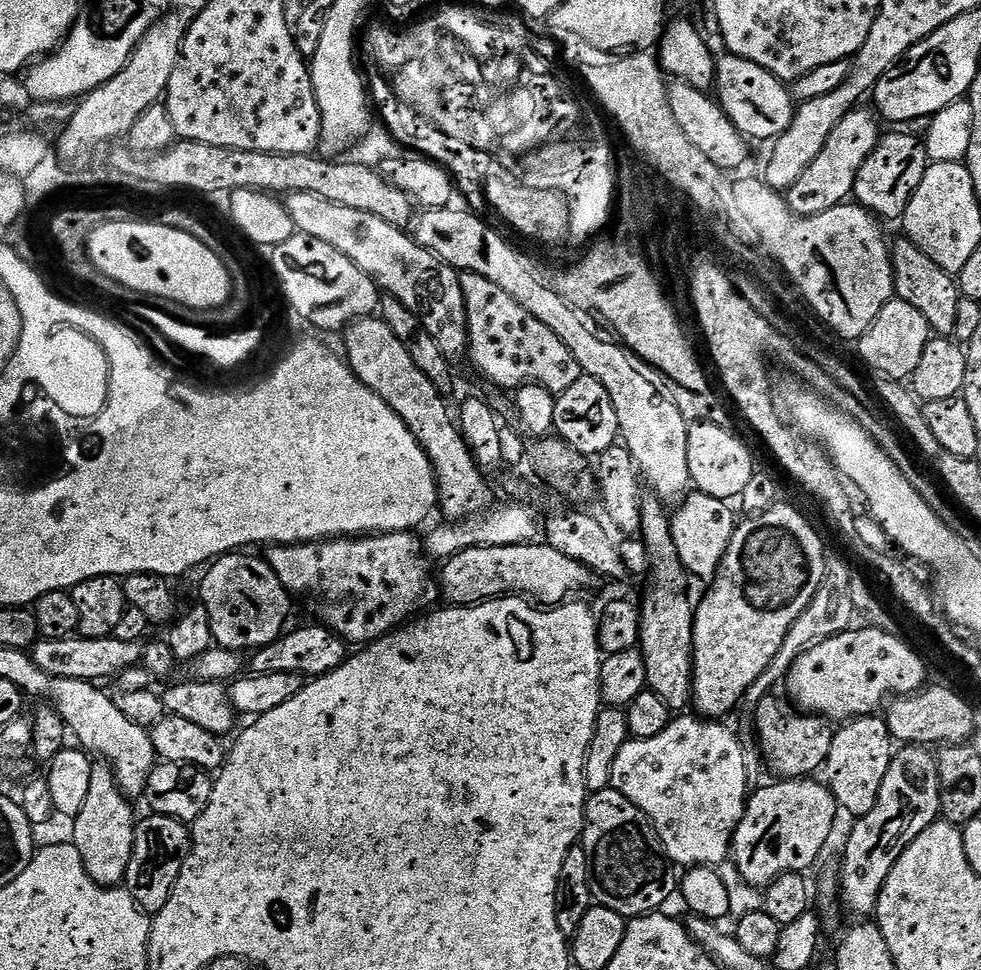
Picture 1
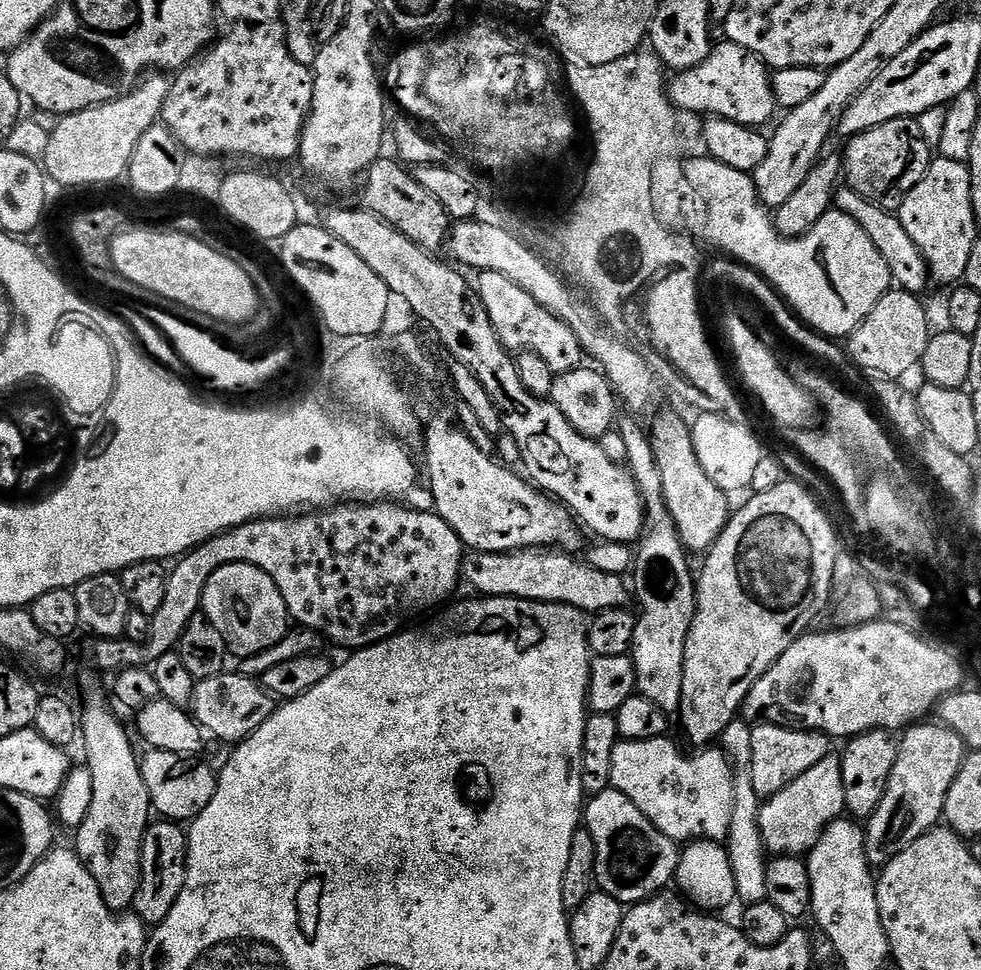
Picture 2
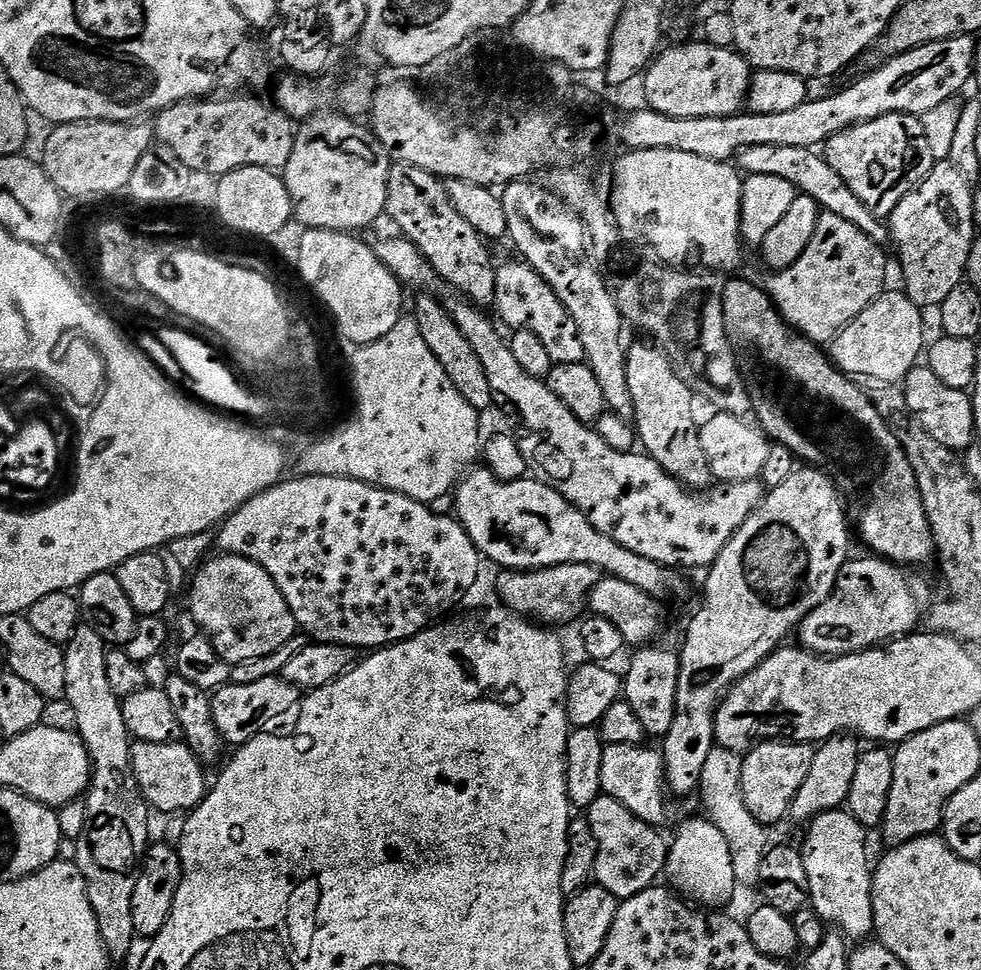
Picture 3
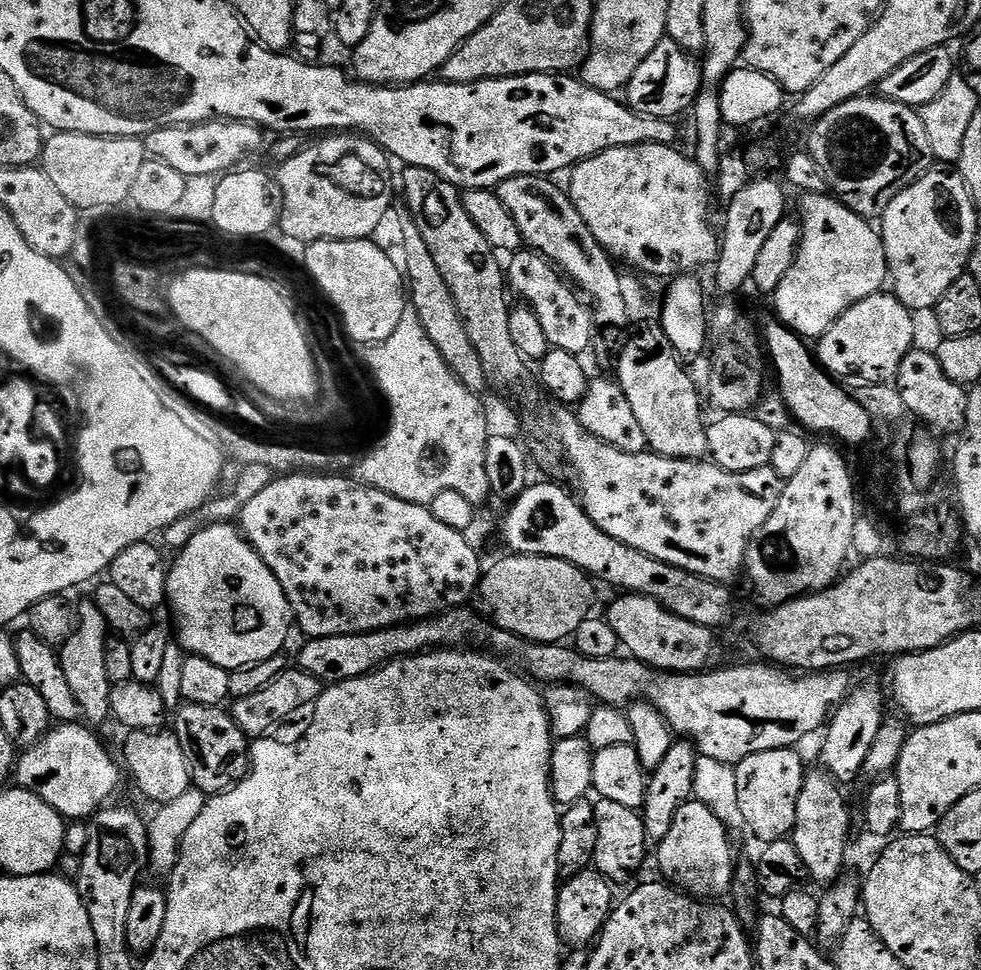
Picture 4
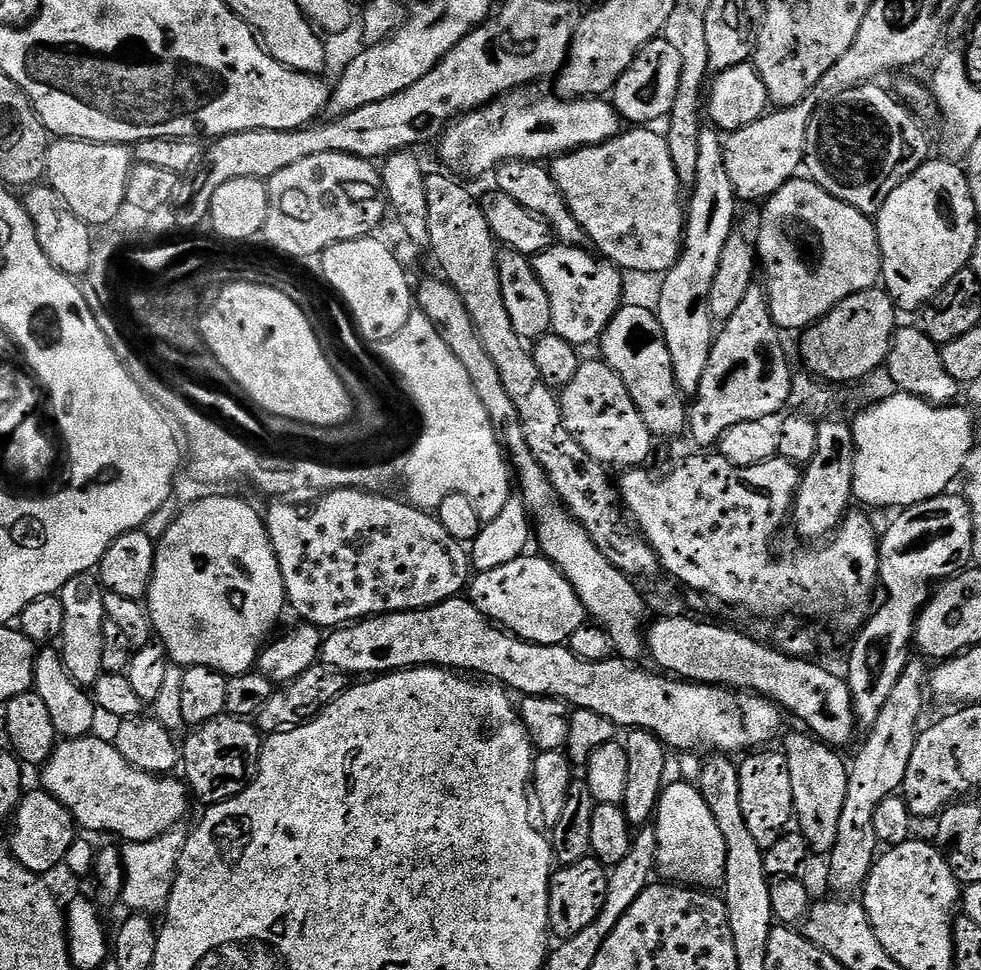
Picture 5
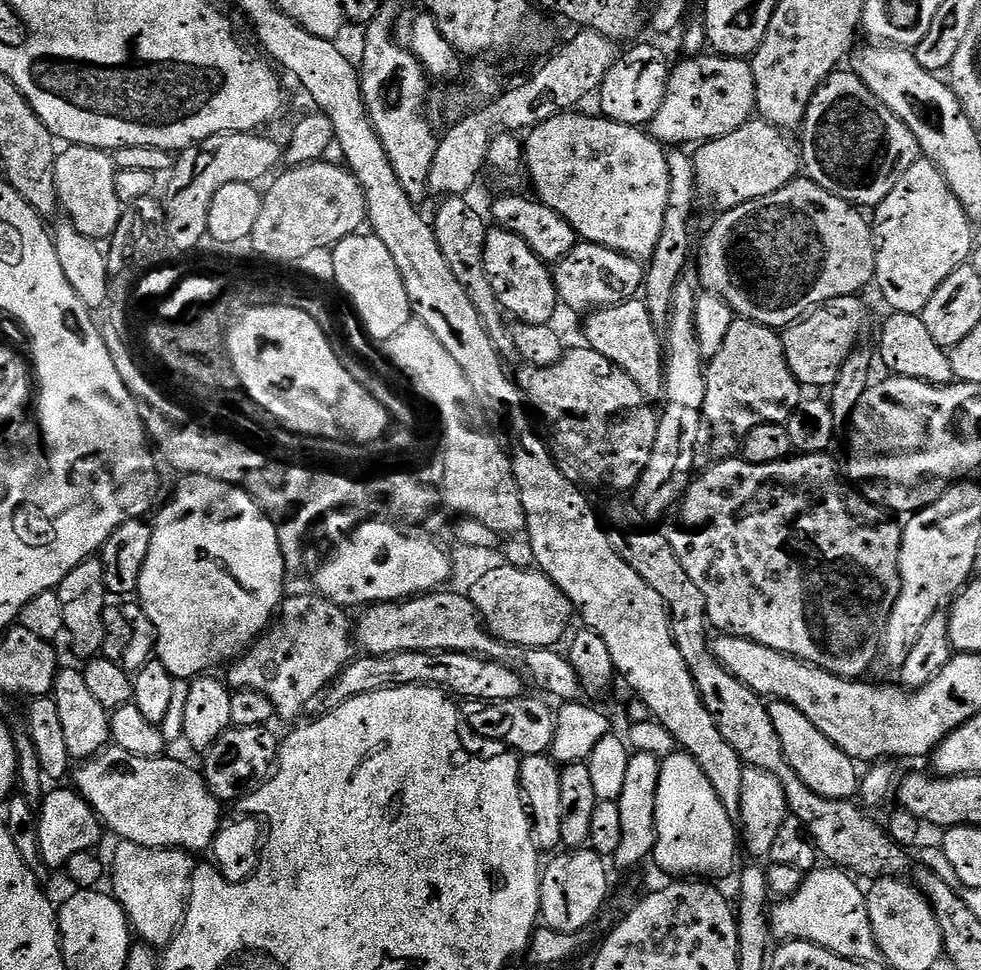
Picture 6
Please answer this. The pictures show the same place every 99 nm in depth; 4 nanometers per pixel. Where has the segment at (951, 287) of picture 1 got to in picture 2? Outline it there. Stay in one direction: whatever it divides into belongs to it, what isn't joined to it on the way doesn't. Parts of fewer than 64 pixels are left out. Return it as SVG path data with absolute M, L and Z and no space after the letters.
M847 186L837 187L834 208L835 211L844 212L850 218L854 218L854 222L858 222L858 226L862 226L862 230L866 230L866 234L870 234L874 246L878 246L878 254L882 254L882 258L886 261L886 266L892 275L893 285L899 291L924 294L928 284L930 285L928 263L922 250L918 250L914 238L910 238L910 234L906 234L906 226L902 226L897 213L888 212L882 206L862 198L862 194L858 194Z

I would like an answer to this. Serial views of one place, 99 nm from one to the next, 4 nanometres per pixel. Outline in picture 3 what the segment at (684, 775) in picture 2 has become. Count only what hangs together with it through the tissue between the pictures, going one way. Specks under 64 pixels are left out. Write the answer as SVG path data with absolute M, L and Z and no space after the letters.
M635 744L634 746L607 745L602 754L602 786L603 795L614 798L630 810L642 822L653 826L668 816L668 804L664 801L666 781L664 778L664 757L659 751L651 752L648 746Z

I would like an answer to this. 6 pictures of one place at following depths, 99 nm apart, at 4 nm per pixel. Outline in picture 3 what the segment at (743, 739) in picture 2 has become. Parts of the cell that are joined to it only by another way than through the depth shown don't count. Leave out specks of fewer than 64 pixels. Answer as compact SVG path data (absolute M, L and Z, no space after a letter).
M720 745L712 748L702 770L699 793L702 794L705 812L712 824L718 826L730 849L731 865L737 885L755 887L759 883L759 871L762 858L767 852L769 842L765 825L758 823L746 808L745 799L740 794L743 757L736 752L726 750Z

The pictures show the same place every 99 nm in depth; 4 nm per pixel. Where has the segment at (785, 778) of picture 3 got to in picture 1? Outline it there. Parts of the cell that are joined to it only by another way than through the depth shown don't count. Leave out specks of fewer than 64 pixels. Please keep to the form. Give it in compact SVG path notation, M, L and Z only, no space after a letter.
M776 694L762 698L761 704L756 707L755 733L777 777L808 778L827 765L834 728L824 716L809 714L795 703L787 702L779 700Z

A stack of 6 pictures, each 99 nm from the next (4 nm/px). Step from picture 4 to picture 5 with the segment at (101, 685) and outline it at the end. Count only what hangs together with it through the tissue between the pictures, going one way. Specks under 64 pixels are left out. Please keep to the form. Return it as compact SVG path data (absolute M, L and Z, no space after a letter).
M95 571L83 572L66 586L59 590L60 601L66 609L66 626L64 627L64 639L62 641L62 655L64 665L81 686L95 686L100 676L105 675L102 666L102 646L104 645L104 593L106 589L100 582L100 577Z

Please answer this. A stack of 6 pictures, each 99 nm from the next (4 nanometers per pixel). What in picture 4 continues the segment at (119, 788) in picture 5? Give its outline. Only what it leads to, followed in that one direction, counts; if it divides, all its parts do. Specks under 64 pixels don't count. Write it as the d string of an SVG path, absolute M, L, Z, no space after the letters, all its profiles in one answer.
M80 722L53 727L33 748L19 753L15 787L25 788L46 802L68 822L84 822L96 815L120 788L122 768L91 727Z

